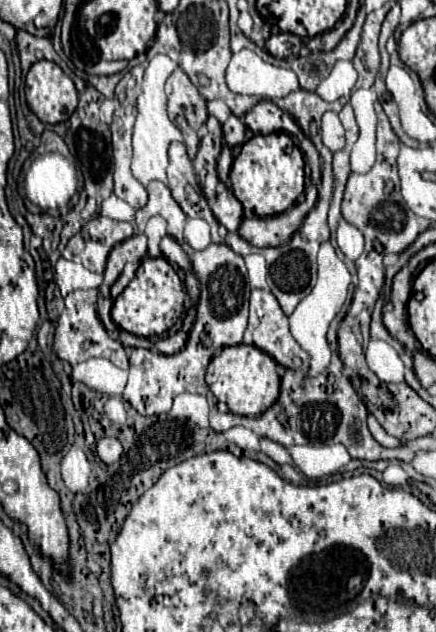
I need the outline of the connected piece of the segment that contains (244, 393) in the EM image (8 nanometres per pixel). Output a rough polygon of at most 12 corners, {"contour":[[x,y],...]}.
{"contour":[[254,344],[226,346],[206,370],[230,412],[268,410],[276,360]]}

